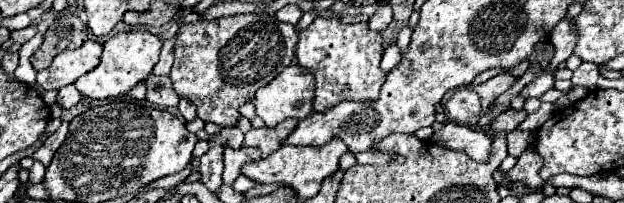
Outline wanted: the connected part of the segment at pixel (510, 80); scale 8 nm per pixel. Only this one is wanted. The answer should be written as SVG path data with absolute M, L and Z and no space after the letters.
M499 74L483 84L469 84L469 90L475 90L481 98L481 104L483 104L483 110L489 108L489 104L501 96L503 92L507 92L511 86L515 84L515 78L511 74Z

